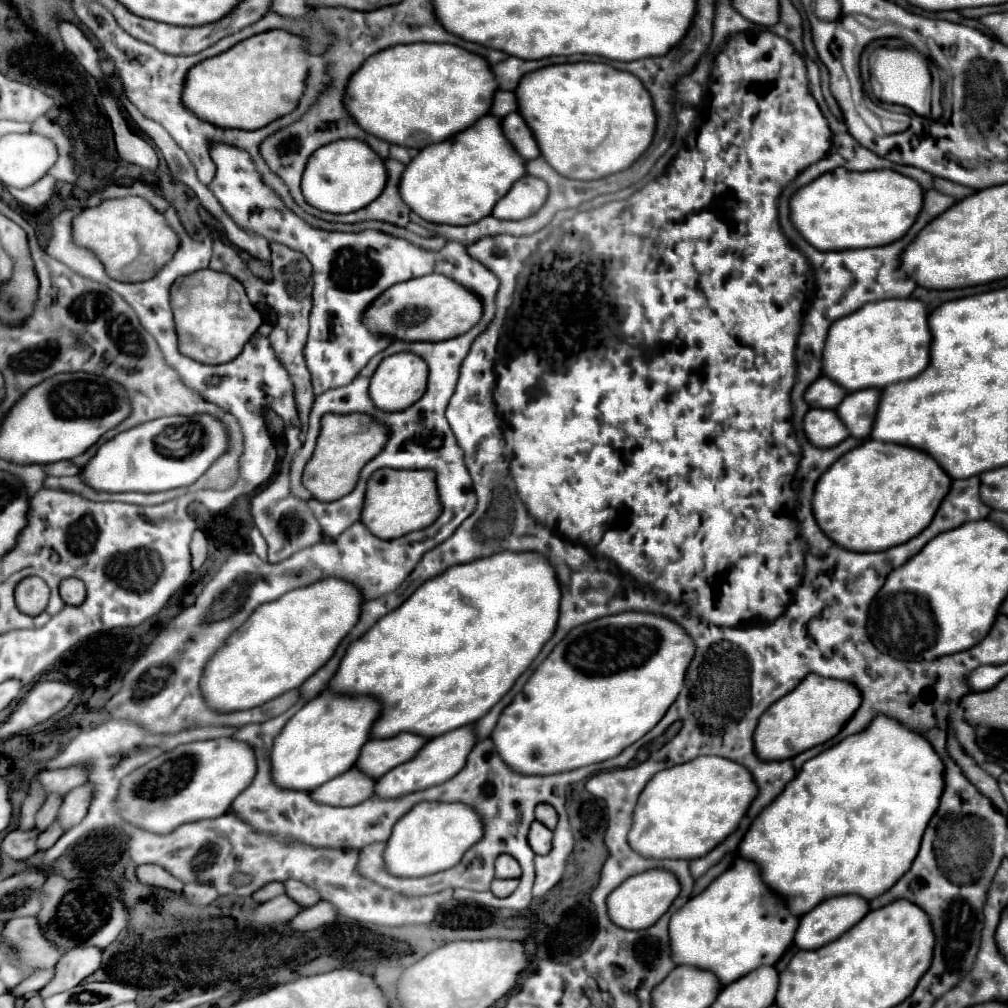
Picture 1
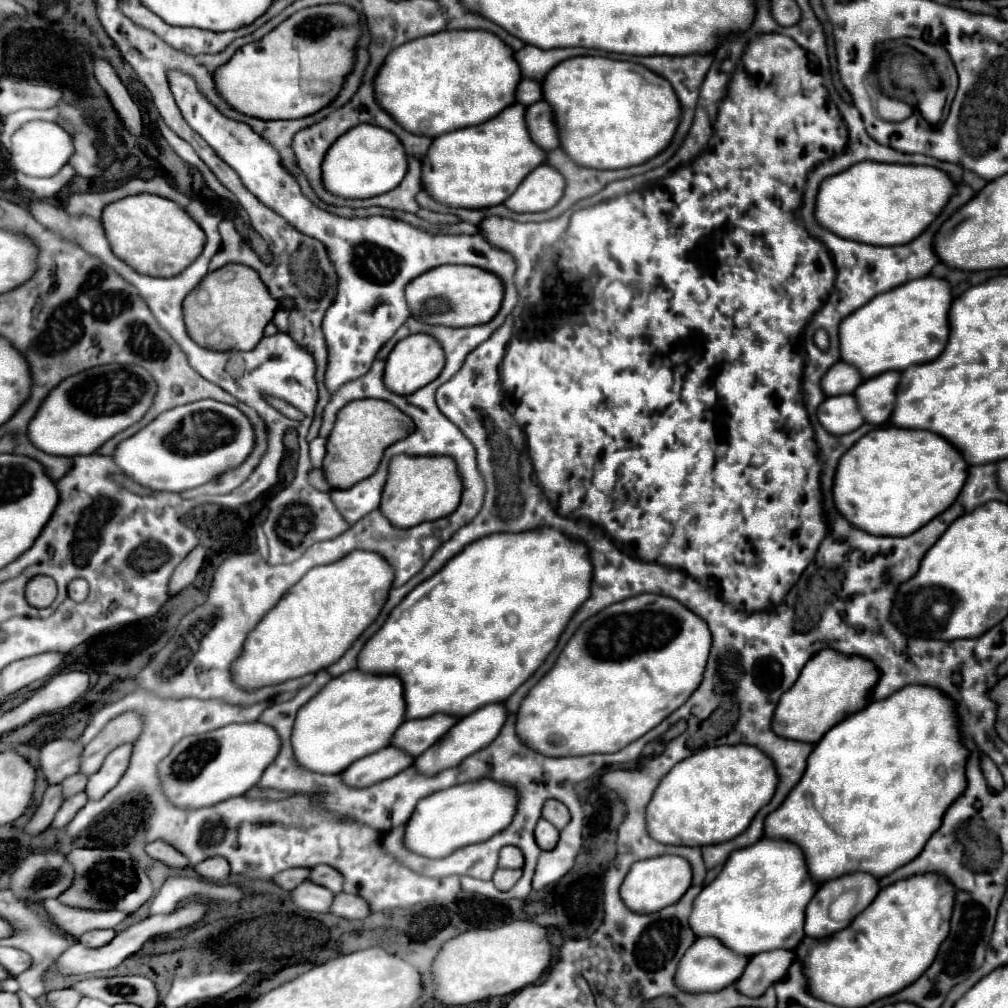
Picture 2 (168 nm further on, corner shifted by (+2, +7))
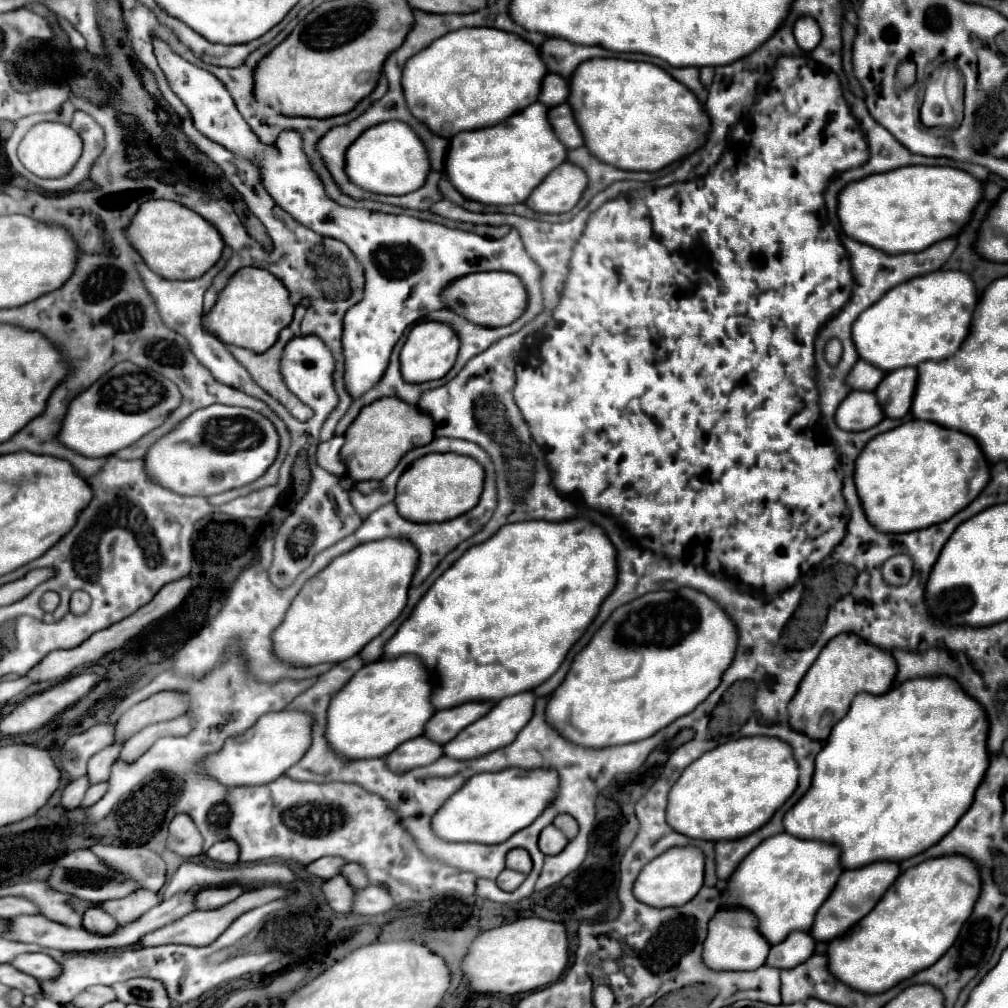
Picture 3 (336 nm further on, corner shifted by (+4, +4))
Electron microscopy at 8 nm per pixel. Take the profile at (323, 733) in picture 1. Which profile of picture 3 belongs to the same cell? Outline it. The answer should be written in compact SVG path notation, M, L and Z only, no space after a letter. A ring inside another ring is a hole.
M418 657L380 659L364 665L330 699L326 711L326 743L344 759L374 759L392 753L408 739L422 735L426 721L434 715L430 705L428 671Z

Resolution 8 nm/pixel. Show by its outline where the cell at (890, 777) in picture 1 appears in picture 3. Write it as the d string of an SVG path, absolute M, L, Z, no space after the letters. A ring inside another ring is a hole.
M910 679L908 683L902 683L900 687L890 689L884 695L856 695L850 711L846 717L832 727L832 733L824 745L824 749L816 755L816 767L814 767L814 777L810 789L804 793L804 797L784 815L784 831L800 837L800 839L816 839L816 841L826 841L830 845L836 845L840 849L840 865L844 869L858 869L876 861L894 861L900 863L904 859L910 859L924 849L932 847L932 843L938 843L968 811L972 805L972 795L976 787L980 785L980 779L984 777L984 771L988 767L988 753L984 747L984 735L988 731L988 721L984 719L984 711L980 711L978 703L972 703L952 679Z

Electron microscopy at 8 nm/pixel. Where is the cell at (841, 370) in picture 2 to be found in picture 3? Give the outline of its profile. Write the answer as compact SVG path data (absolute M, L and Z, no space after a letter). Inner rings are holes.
M862 359L850 369L848 377L846 377L846 385L850 389L856 389L856 391L874 391L880 383L884 375L880 375L880 371L876 371L876 367L868 367L868 363L864 363Z

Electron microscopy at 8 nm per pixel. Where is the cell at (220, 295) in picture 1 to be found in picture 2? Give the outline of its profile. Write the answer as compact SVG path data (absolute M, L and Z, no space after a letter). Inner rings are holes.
M228 264L212 274L208 274L202 284L190 292L184 300L184 322L190 338L210 350L250 350L264 338L264 328L272 322L278 310L278 300L272 298L266 284L260 280L258 272L244 264Z

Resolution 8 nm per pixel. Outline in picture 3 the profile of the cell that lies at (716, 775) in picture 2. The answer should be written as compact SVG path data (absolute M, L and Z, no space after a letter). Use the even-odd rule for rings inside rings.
M744 737L728 741L690 763L672 785L666 805L666 823L692 839L734 841L758 831L792 795L798 783L798 765L792 749L774 737Z

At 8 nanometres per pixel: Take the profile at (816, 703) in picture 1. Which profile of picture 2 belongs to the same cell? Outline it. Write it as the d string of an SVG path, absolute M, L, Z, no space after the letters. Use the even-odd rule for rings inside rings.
M824 648L804 666L796 684L782 694L774 712L778 714L778 722L774 720L772 728L782 738L816 744L832 726L872 702L870 692L876 682L878 668L874 668L870 660L862 656L846 656L834 652L832 648Z

